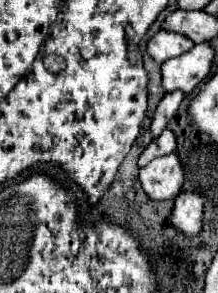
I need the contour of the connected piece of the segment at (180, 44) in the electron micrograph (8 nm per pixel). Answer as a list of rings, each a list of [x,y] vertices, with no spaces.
[[[161,30],[159,34],[155,34],[151,40],[149,40],[149,54],[155,58],[159,58],[157,62],[163,64],[165,60],[169,58],[175,58],[175,56],[181,56],[183,52],[191,50],[195,44],[185,38],[183,34],[175,34],[175,32],[167,32],[167,30]]]

